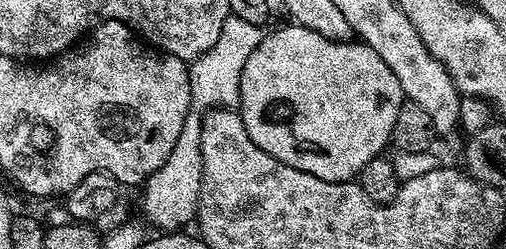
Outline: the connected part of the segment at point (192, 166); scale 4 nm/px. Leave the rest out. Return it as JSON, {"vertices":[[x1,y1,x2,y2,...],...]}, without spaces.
{"vertices":[[229,16,220,27,220,39,204,51,194,61,189,62,190,100,193,111,186,117,184,128,172,146,172,155,164,159,164,167,146,178,142,193,142,207,146,211,145,220,158,231,178,231,198,216,200,203,200,179,204,163,200,155,200,131,202,130,201,114,212,109,234,109,240,99,240,75,244,75,244,63,248,55,260,47,263,30,259,26,247,23,245,19]]}

